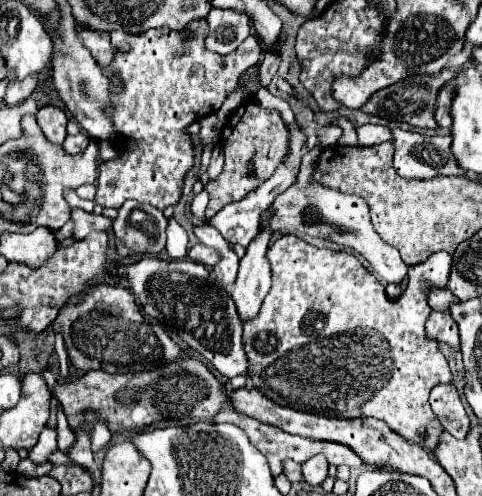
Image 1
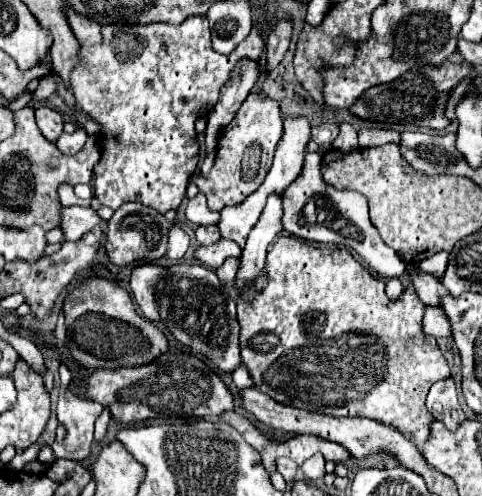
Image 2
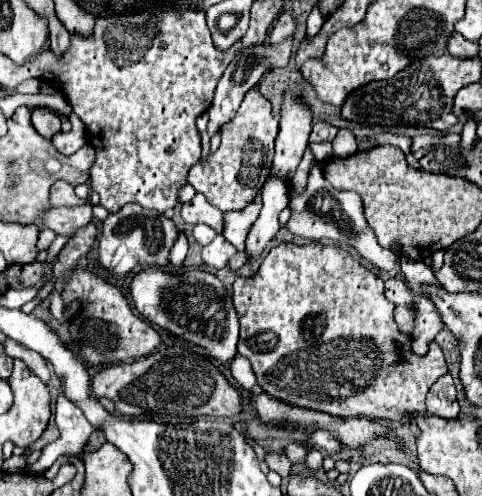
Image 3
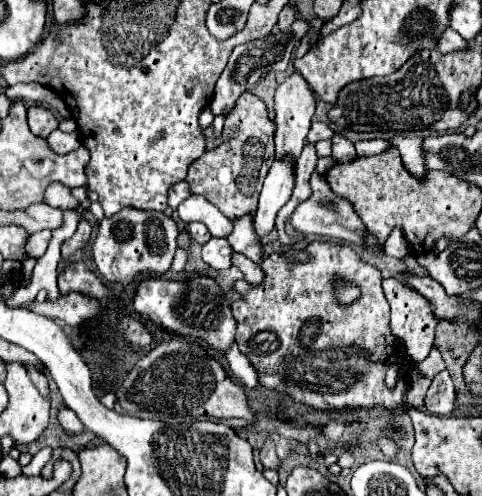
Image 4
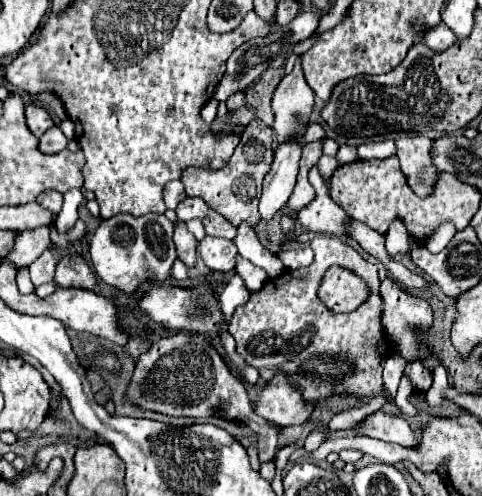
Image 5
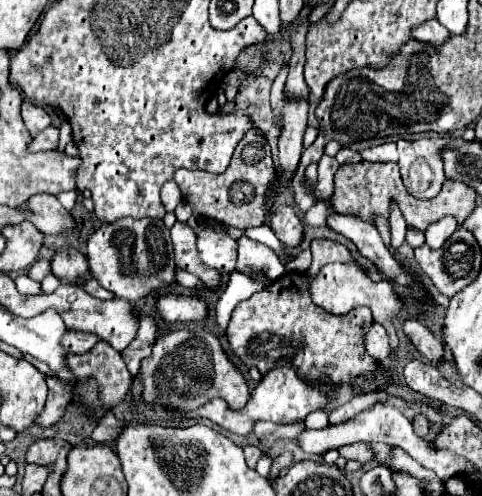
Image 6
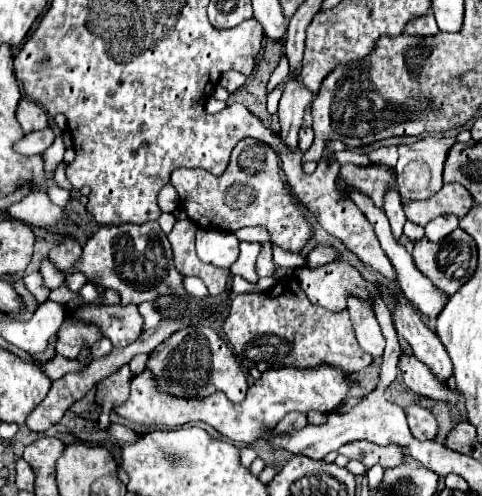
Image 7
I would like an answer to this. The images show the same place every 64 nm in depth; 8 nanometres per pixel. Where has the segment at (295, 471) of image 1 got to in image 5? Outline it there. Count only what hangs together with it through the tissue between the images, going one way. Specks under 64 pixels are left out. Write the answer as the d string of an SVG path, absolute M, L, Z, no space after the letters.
M178 332L154 342L152 348L138 358L124 400L132 406L162 412L168 416L212 418L220 414L226 418L244 420L246 424L250 424L250 430L258 432L260 462L264 464L276 458L278 430L254 412L244 384L232 376L222 356L210 346L208 338L202 334Z

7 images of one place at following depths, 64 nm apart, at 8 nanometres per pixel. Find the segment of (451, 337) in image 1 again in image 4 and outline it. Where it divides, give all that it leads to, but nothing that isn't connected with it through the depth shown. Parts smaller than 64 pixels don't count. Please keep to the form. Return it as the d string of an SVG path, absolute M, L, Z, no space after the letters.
M398 278L384 280L382 288L384 288L384 296L386 296L386 300L390 302L390 308L392 308L392 320L390 320L392 332L396 336L400 336L400 340L406 344L408 356L412 360L422 362L426 358L428 350L434 344L434 334L436 334L436 326L438 326L438 320L434 316L432 304L424 296L420 296L416 290L412 290L406 284L402 284Z

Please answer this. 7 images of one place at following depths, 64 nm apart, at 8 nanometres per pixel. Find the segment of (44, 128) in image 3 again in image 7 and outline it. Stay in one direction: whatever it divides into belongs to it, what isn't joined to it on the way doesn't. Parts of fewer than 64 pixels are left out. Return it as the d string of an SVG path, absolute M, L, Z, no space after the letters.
M22 98L16 110L16 116L20 120L20 126L24 128L24 132L34 132L34 130L44 130L48 126L48 116L46 112L32 100Z

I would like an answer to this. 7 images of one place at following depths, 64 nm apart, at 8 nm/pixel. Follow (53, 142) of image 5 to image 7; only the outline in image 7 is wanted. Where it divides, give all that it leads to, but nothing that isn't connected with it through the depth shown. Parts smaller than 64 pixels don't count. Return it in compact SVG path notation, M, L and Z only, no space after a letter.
M44 128L40 132L30 132L26 134L16 146L14 150L20 152L20 154L26 154L26 156L34 156L34 154L42 154L52 142L54 142L54 132L52 128Z

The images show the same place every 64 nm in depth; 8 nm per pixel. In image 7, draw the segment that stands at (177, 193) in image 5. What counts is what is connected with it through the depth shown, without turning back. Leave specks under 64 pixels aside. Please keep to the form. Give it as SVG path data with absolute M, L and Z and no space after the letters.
M166 184L160 194L158 194L158 204L162 208L162 212L174 212L180 202L178 202L178 196L176 196L176 190L172 188L172 184Z

